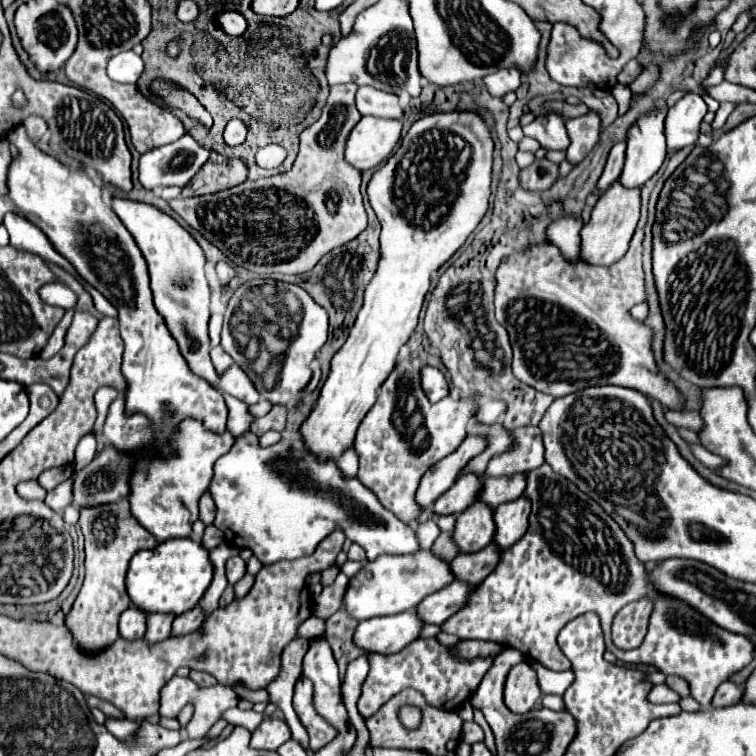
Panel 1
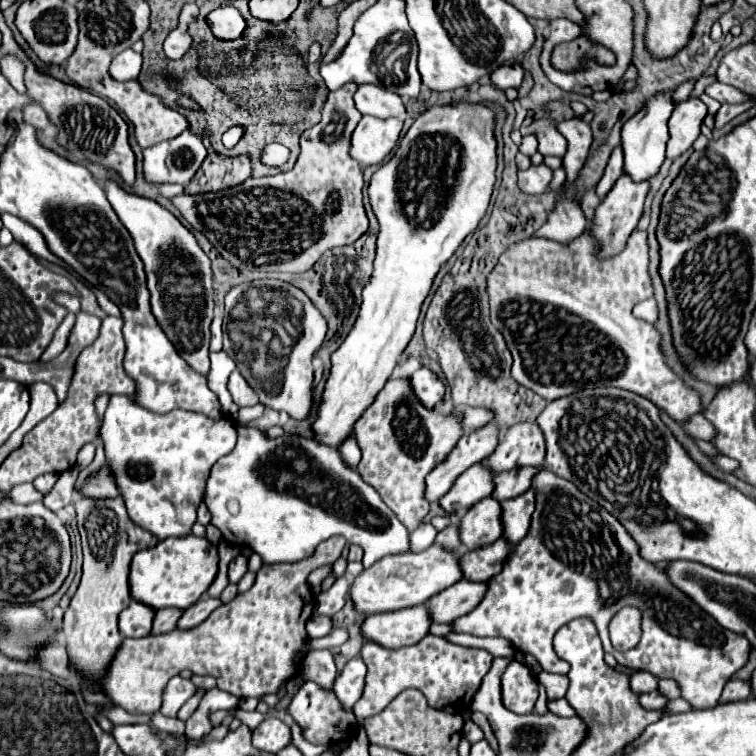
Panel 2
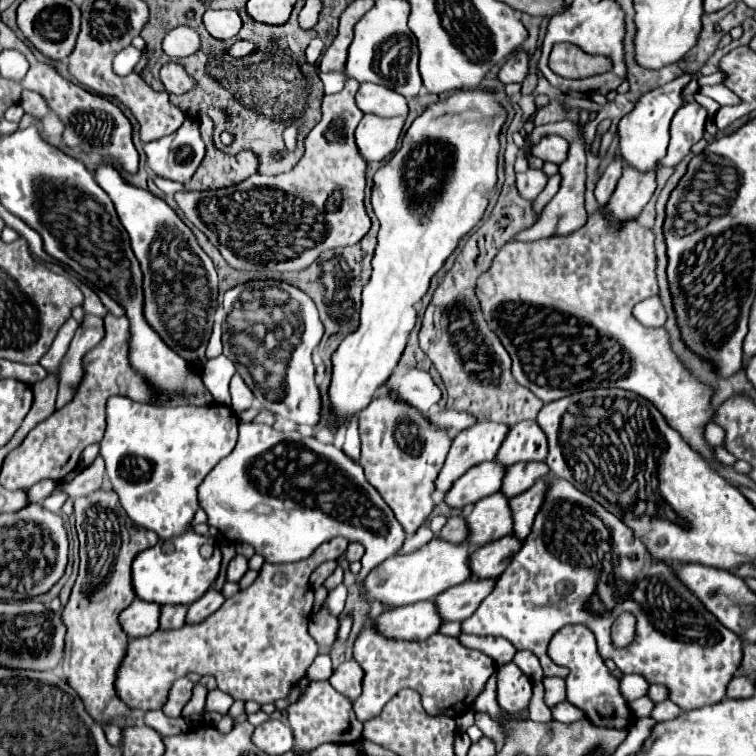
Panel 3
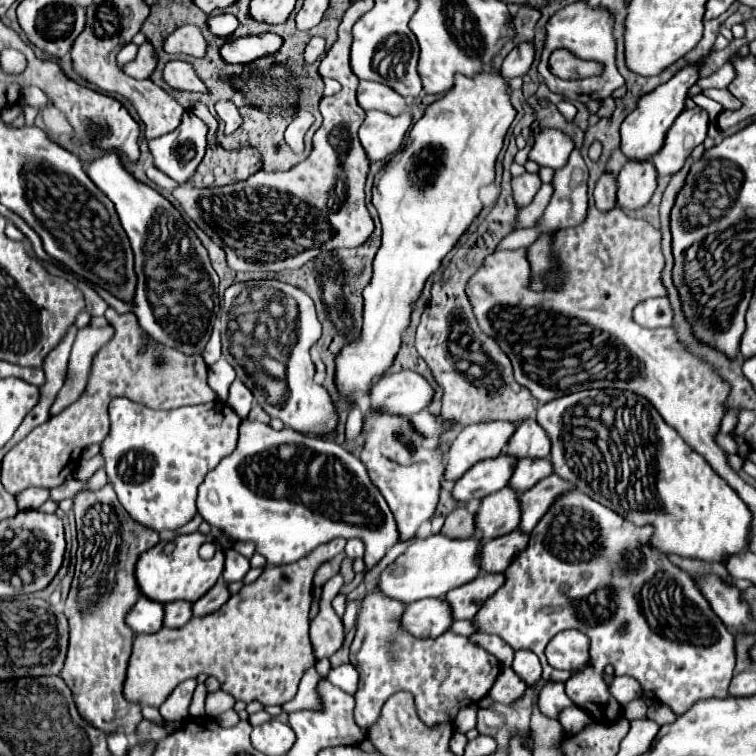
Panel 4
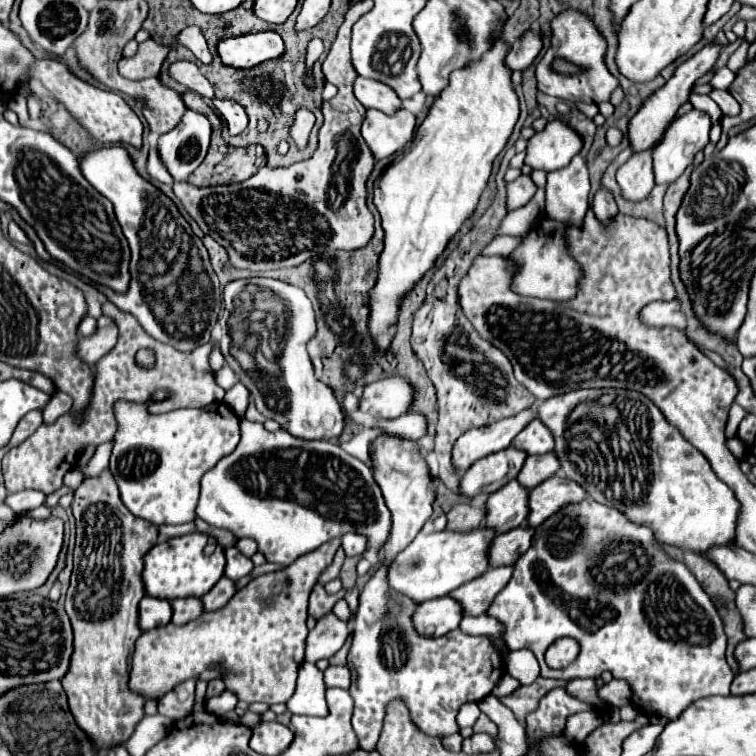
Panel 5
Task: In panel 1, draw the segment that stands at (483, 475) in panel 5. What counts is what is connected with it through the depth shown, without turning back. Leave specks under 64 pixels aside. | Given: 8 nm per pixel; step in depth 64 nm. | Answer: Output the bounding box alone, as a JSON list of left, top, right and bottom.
[432,474,480,516]

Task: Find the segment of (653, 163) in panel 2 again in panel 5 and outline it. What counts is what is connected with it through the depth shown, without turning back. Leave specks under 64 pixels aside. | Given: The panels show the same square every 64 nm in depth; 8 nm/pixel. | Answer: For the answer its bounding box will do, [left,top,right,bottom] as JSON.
[626,42,720,154]

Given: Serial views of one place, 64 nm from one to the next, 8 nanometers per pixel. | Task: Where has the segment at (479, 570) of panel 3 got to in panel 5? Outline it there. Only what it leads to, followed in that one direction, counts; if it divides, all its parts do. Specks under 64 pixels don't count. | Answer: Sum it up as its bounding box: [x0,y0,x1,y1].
[488,526,534,568]

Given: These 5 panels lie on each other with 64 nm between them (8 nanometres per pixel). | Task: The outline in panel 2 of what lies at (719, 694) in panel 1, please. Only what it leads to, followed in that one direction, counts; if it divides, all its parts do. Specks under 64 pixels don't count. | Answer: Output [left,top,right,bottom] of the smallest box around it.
[720,678,750,704]

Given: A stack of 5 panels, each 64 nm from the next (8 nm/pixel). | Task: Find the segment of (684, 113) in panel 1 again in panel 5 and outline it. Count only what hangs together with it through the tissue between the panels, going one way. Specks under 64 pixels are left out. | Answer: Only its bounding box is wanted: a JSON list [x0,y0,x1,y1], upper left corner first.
[652,110,712,184]

